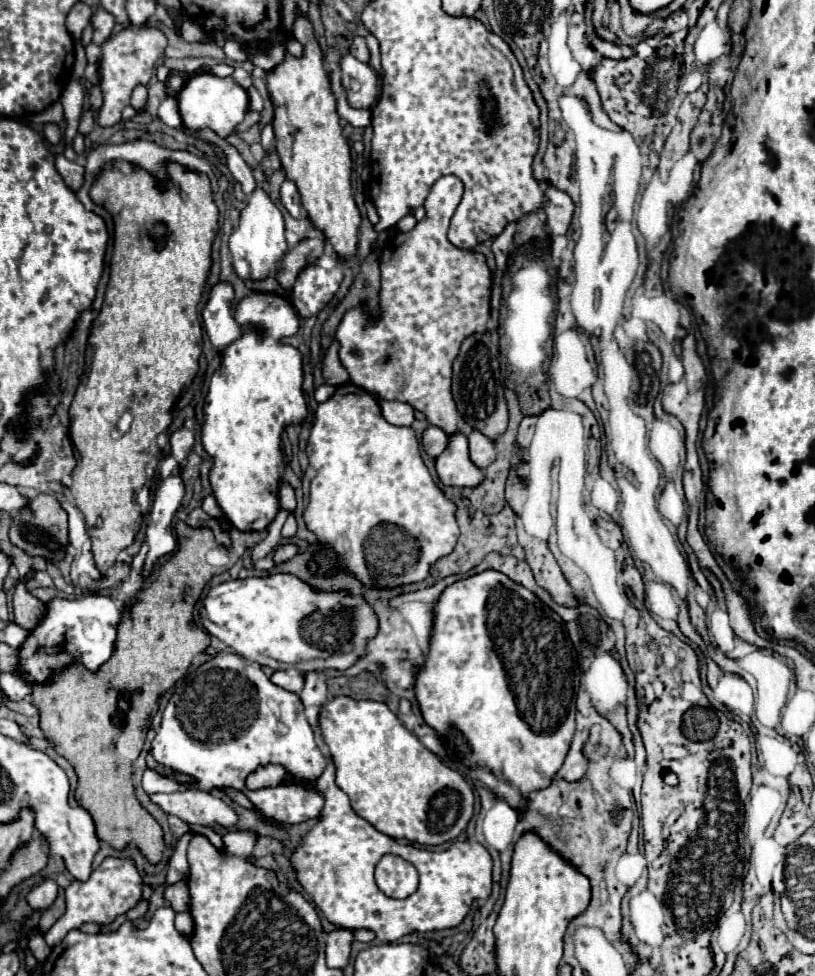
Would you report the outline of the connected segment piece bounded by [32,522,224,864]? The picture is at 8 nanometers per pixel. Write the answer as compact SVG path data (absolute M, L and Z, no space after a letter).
M176 522L176 530L182 530L180 550L176 550L174 556L162 566L158 578L146 590L138 592L130 614L124 616L124 624L120 624L116 652L110 656L108 664L104 664L100 672L88 672L84 666L72 664L72 668L58 672L52 684L32 686L32 704L40 710L40 728L52 748L74 766L78 774L76 800L92 816L98 840L108 842L114 850L124 850L124 846L136 844L150 864L158 864L162 860L164 840L158 822L140 806L134 796L132 764L144 746L146 730L152 714L158 710L160 696L186 674L192 658L210 646L210 636L194 624L192 612L210 578L224 572L224 568L214 568L206 562L208 550L218 548L210 528L190 528L184 522Z

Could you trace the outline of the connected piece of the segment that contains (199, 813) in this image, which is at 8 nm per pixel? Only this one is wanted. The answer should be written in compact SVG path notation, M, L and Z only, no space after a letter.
M182 790L172 794L150 794L152 804L160 806L166 814L178 816L186 824L196 826L222 826L230 828L238 822L238 814L220 798L204 790Z

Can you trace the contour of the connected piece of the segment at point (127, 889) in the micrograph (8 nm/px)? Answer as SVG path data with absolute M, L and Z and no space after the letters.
M104 858L102 864L92 870L92 876L88 878L88 882L78 882L74 880L68 888L66 888L66 912L64 916L44 934L44 940L50 948L58 946L64 936L70 930L80 928L86 922L96 922L96 924L110 924L114 922L114 918L118 918L120 914L126 914L128 910L132 910L142 898L142 878L136 870L136 866L130 860L122 860L122 858Z

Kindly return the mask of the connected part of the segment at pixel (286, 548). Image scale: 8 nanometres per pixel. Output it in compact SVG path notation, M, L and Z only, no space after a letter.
M284 544L284 546L280 546L276 552L274 552L274 560L276 562L288 562L288 560L292 560L294 556L296 556L296 546L294 544Z

